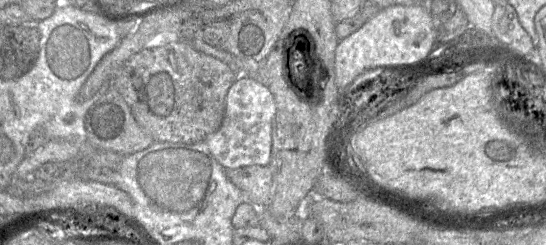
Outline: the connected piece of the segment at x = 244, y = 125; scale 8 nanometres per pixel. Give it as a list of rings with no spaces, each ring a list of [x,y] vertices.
[[[238,76],[228,90],[222,124],[205,139],[205,143],[225,170],[250,165],[268,166],[271,161],[275,114],[276,103],[269,88],[256,76]]]

